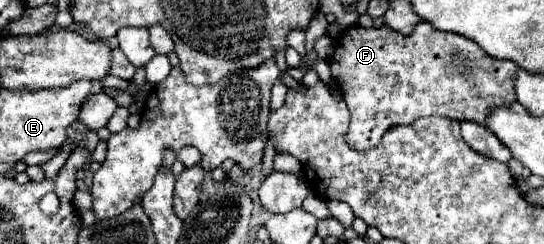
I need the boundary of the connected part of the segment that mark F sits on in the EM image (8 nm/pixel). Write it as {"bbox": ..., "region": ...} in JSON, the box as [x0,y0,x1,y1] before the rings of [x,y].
{"bbox":[329,22,519,152],"region":[[[419,22],[411,36],[403,36],[387,24],[379,28],[351,26],[339,38],[335,52],[329,58],[329,68],[351,112],[351,124],[347,132],[349,146],[359,152],[375,148],[381,142],[383,132],[411,124],[421,116],[449,116],[455,120],[471,120],[483,124],[489,108],[497,108],[515,100],[513,82],[519,70],[515,62],[497,60],[469,38],[435,30],[429,22]]]}

